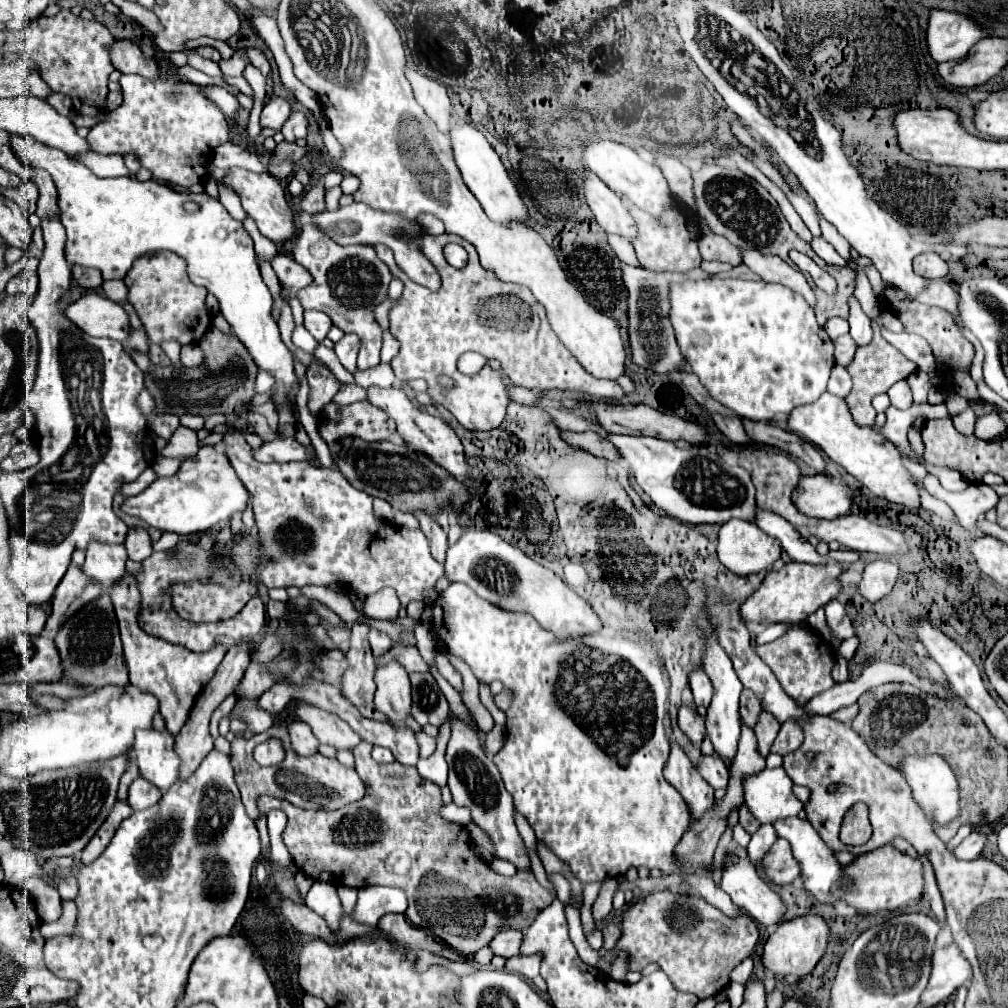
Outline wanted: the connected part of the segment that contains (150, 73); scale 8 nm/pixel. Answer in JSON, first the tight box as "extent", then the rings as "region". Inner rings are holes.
{"extent":[109,40,159,78],"region":[[[115,40],[109,48],[111,62],[123,74],[141,74],[145,78],[157,78],[159,68],[155,58],[147,58],[131,40]]]}

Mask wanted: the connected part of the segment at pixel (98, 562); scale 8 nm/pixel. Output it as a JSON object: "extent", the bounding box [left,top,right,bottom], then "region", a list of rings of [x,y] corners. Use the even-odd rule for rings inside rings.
{"extent":[83,542,127,594],"region":[[[91,542],[91,546],[87,546],[87,560],[83,570],[91,578],[99,580],[103,584],[103,594],[107,594],[109,584],[123,576],[125,562],[127,550],[123,544],[107,546],[107,542]]]}

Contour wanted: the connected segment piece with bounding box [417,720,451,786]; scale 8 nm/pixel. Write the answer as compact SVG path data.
M445 722L443 728L439 728L439 740L437 740L437 750L435 754L431 754L429 758L425 760L419 760L419 766L417 766L417 772L439 784L439 786L445 786L447 784L447 762L445 762L445 746L447 746L447 740L449 740L449 722Z

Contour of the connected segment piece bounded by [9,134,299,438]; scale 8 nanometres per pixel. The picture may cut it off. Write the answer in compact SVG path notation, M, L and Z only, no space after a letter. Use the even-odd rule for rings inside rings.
M17 134L9 138L9 144L25 166L47 170L57 184L61 224L67 230L65 258L71 266L79 264L97 268L101 270L103 280L111 280L123 278L133 266L133 260L143 254L171 250L181 256L187 262L191 282L207 288L219 300L221 314L231 324L233 334L249 350L253 362L275 378L271 400L279 416L279 438L287 436L285 426L291 426L293 430L297 428L299 416L295 402L289 396L289 392L299 386L299 376L293 368L293 354L283 344L279 326L271 316L273 298L259 274L251 236L245 232L241 222L229 216L219 200L205 192L177 192L155 180L99 178L83 162L61 150L49 148L35 138L19 138ZM185 202L197 202L199 210L183 210Z

